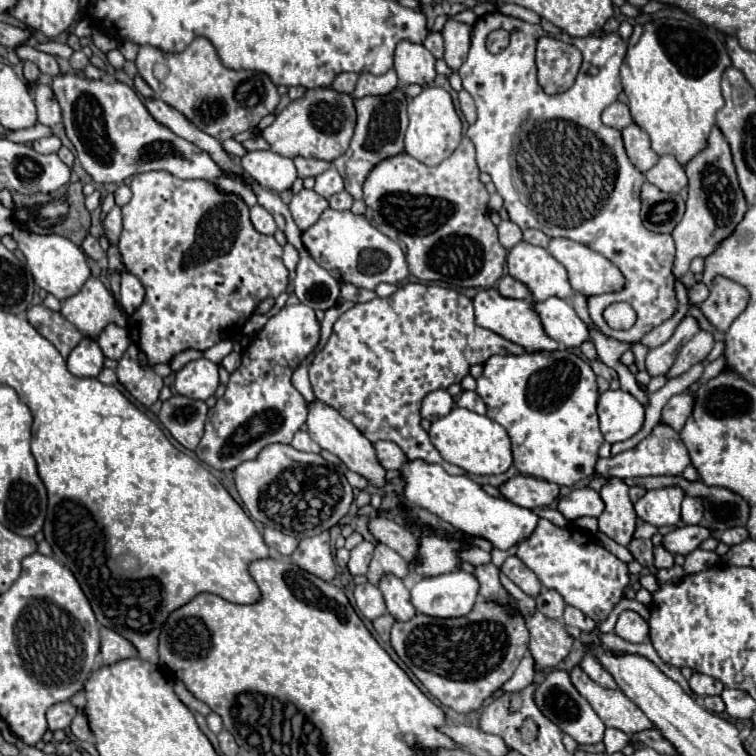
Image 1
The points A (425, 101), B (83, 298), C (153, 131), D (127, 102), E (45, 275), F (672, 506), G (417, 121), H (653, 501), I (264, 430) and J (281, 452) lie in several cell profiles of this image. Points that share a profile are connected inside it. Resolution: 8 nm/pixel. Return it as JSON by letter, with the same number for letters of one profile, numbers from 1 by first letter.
{"A":1,"B":2,"C":3,"D":3,"E":4,"F":5,"G":1,"H":5,"I":6,"J":7}

